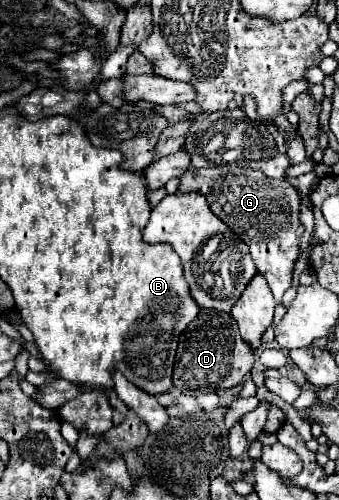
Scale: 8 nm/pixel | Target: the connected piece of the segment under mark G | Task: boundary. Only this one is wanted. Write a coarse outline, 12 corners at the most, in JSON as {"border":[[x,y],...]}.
{"border":[[235,164],[187,170],[249,246],[275,300],[291,286],[303,226],[287,180]]}

